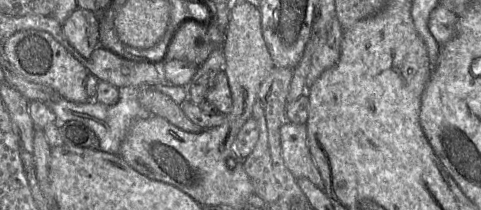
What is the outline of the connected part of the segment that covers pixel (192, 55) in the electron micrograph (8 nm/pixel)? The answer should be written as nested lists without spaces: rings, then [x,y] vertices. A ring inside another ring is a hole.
[[[210,18],[202,21],[185,21],[175,32],[164,61],[183,60],[201,65],[217,48],[222,48],[226,28],[220,28]]]

